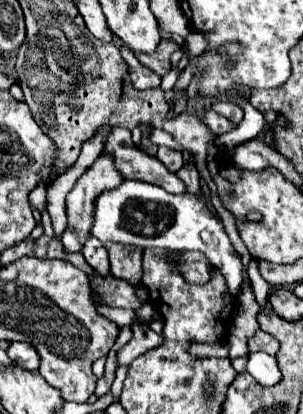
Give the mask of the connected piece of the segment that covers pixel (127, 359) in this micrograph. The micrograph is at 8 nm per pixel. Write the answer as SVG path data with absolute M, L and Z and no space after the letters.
M133 323L133 339L119 351L119 365L131 365L141 353L163 345L163 337L149 329L149 325Z

